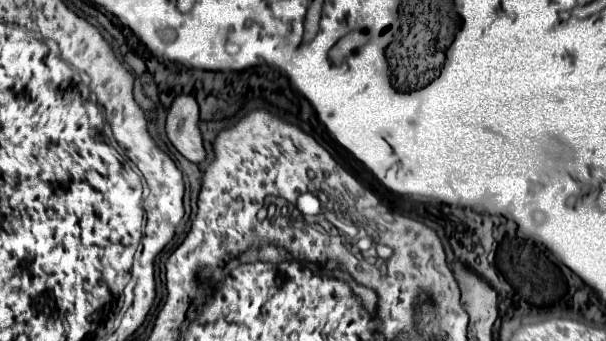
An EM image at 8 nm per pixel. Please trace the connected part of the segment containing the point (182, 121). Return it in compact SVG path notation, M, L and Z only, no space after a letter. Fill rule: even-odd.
M179 95L171 103L167 115L167 137L175 149L191 163L201 163L205 159L203 139L199 131L199 107L189 95Z

